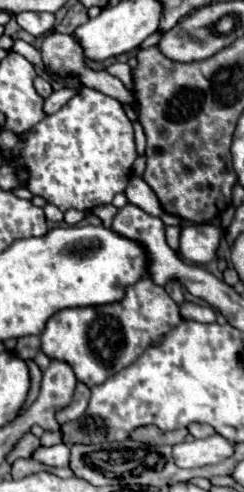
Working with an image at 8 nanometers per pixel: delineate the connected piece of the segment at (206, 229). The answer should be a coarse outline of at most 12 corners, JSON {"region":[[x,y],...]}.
{"region":[[188,224],[180,256],[194,264],[214,260],[226,232],[214,224]]}

